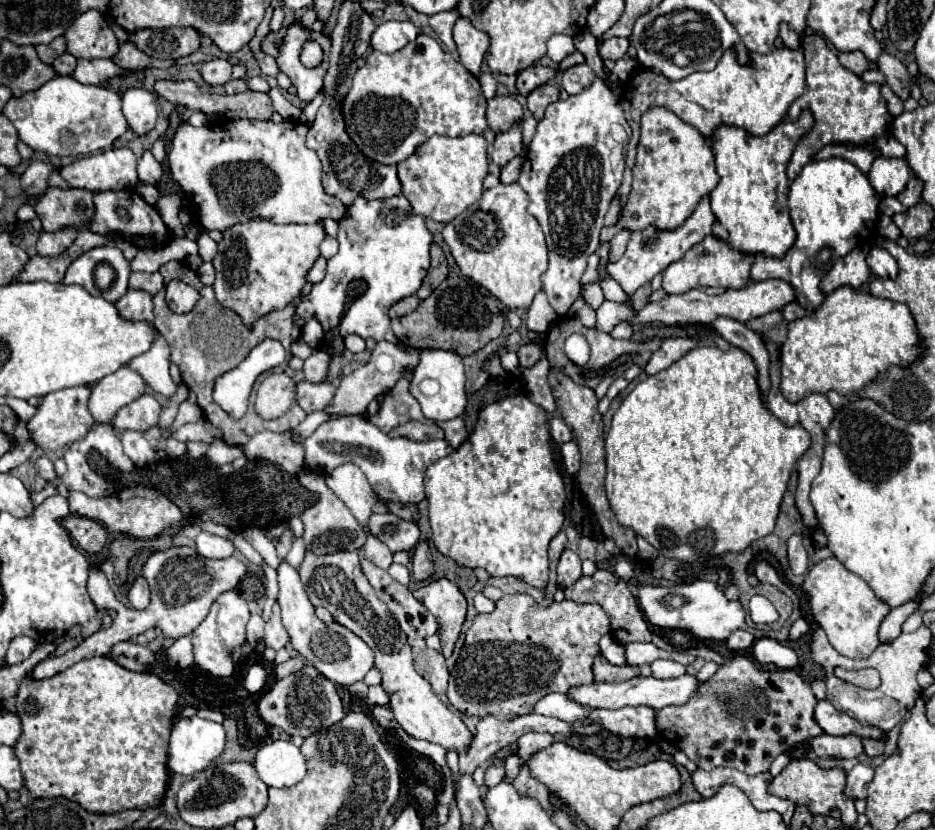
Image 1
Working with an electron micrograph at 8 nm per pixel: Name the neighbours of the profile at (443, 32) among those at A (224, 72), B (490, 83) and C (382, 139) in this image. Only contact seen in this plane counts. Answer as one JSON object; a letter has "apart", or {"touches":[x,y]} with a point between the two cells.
{"A":"apart","B":"apart","C":{"touches":[447,50]}}

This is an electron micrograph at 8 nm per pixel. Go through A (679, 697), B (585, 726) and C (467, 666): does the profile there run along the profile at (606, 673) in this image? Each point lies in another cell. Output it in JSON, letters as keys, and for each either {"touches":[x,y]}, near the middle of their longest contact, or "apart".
{"A":{"touches":[623,681]},"B":"apart","C":{"touches":[591,668]}}

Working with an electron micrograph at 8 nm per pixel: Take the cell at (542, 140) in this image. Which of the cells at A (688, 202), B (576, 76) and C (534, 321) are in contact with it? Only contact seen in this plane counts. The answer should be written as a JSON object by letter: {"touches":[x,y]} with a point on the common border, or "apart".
{"A":{"touches":[599,234]},"B":{"touches":[585,89]},"C":{"touches":[550,304]}}

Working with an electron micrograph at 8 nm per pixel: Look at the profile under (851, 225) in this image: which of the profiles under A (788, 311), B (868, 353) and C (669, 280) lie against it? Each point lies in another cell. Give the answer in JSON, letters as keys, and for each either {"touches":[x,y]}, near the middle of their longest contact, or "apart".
{"A":{"touches":[801,306]},"B":{"touches":[818,306]},"C":{"touches":[750,268]}}

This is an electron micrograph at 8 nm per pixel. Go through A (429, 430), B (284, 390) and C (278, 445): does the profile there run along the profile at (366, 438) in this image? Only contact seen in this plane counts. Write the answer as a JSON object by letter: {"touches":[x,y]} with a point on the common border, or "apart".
{"A":{"touches":[413,439]},"B":"apart","C":{"touches":[303,455]}}

